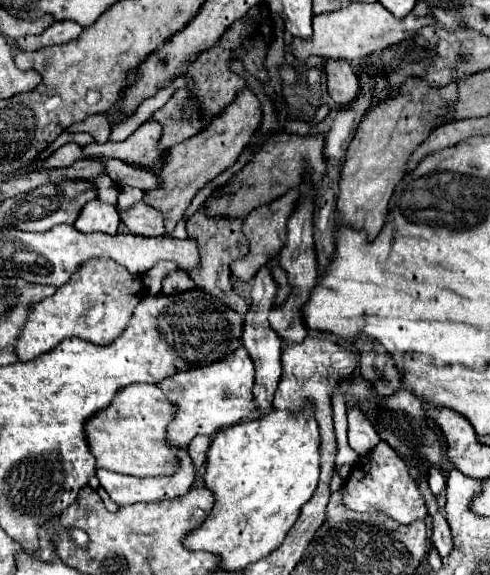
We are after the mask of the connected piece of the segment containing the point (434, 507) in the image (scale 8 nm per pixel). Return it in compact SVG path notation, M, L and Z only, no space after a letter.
M422 480L422 482L418 482L418 484L420 484L420 488L422 488L422 494L424 494L426 500L430 502L430 516L432 516L432 522L434 522L432 544L434 544L434 548L438 550L440 558L450 556L450 554L452 554L452 536L450 536L448 522L446 522L446 518L440 516L440 512L438 512L438 504L436 504L436 498L434 498L432 492L428 490L428 482Z

